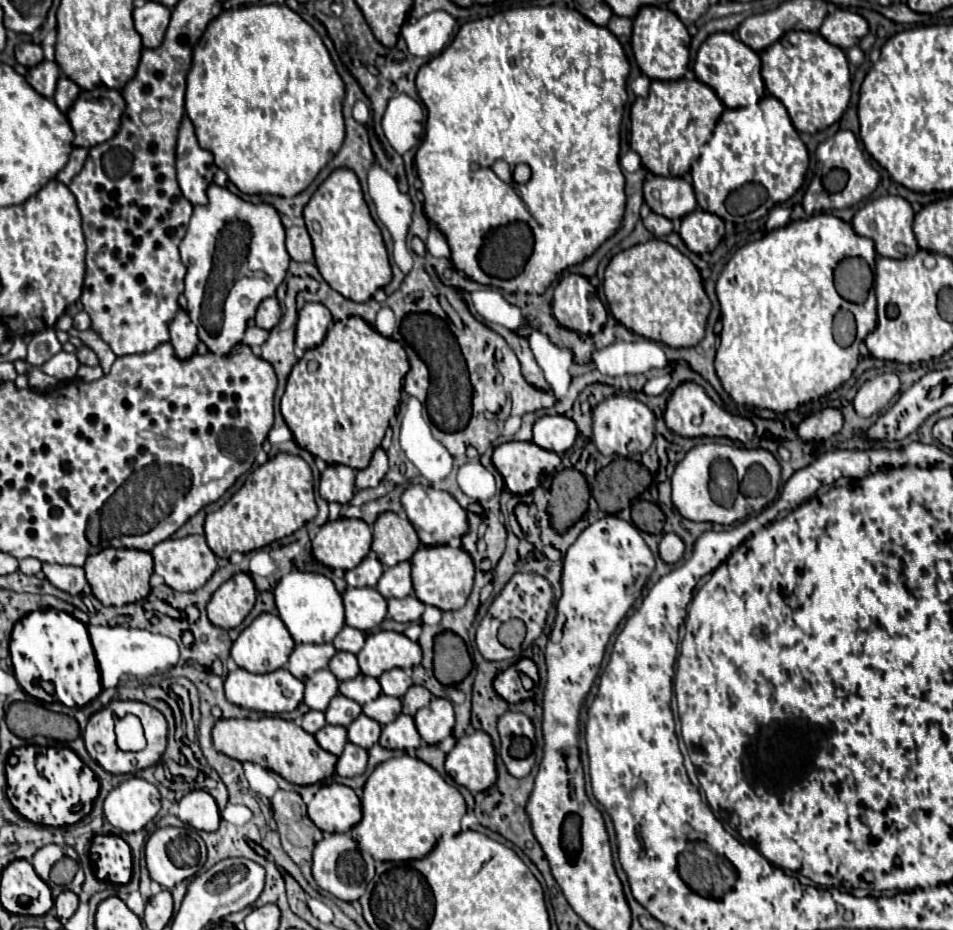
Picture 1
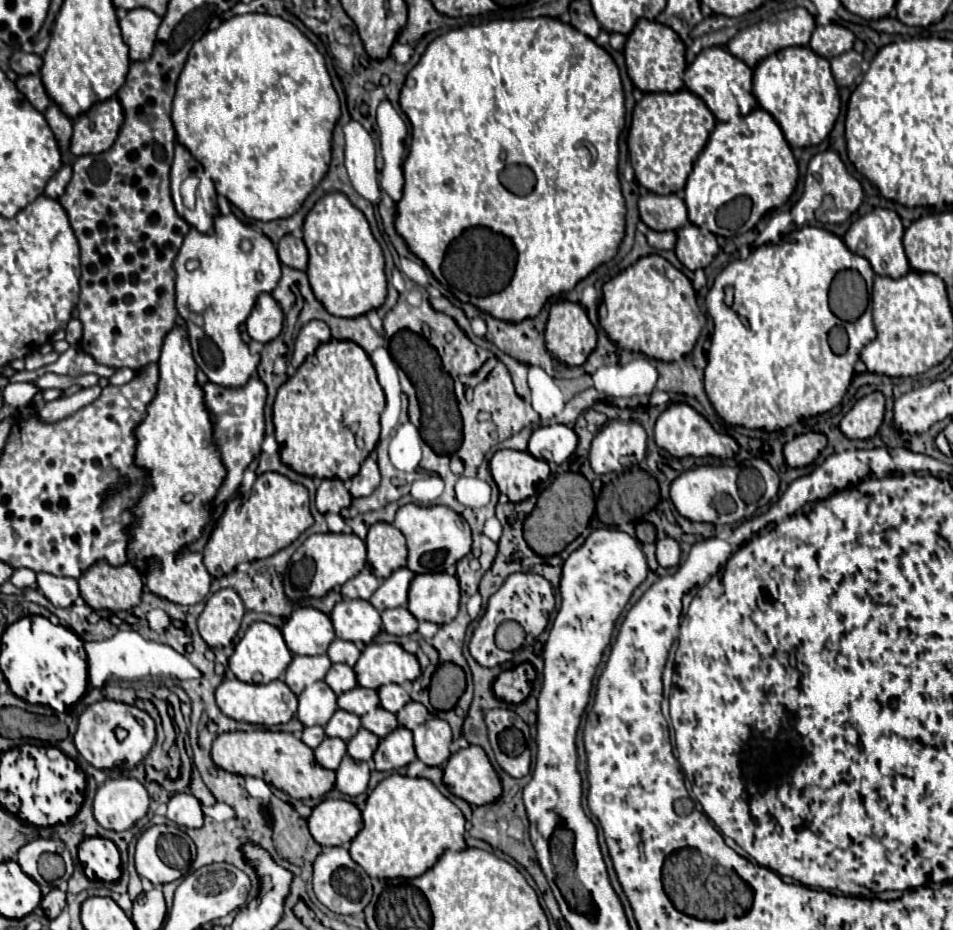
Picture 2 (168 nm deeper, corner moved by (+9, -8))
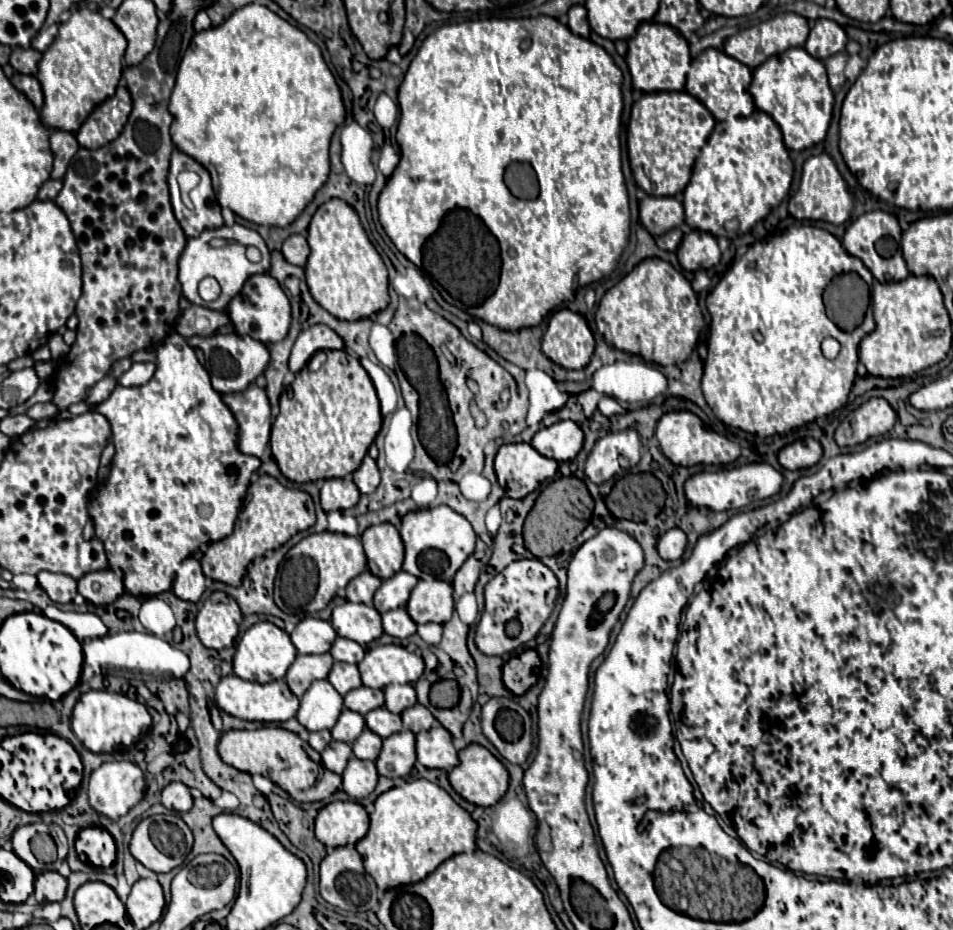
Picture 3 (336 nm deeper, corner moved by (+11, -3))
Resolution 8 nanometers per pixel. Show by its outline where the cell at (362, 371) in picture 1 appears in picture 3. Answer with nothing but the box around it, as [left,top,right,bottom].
[271,351,381,483]

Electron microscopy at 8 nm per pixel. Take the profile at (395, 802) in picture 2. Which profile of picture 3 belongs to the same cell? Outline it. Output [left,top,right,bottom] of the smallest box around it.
[357,779,477,891]

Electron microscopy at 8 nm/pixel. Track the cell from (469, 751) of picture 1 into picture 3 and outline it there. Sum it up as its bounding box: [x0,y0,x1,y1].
[449,745,509,807]

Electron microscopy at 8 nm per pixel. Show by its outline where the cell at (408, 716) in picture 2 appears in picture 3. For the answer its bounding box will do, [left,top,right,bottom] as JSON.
[401,705,435,733]

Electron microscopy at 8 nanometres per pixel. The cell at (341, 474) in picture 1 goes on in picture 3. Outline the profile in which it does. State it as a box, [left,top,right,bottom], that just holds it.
[321,477,361,511]

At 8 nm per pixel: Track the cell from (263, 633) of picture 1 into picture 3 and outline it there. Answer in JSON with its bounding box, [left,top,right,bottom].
[233,621,297,683]

